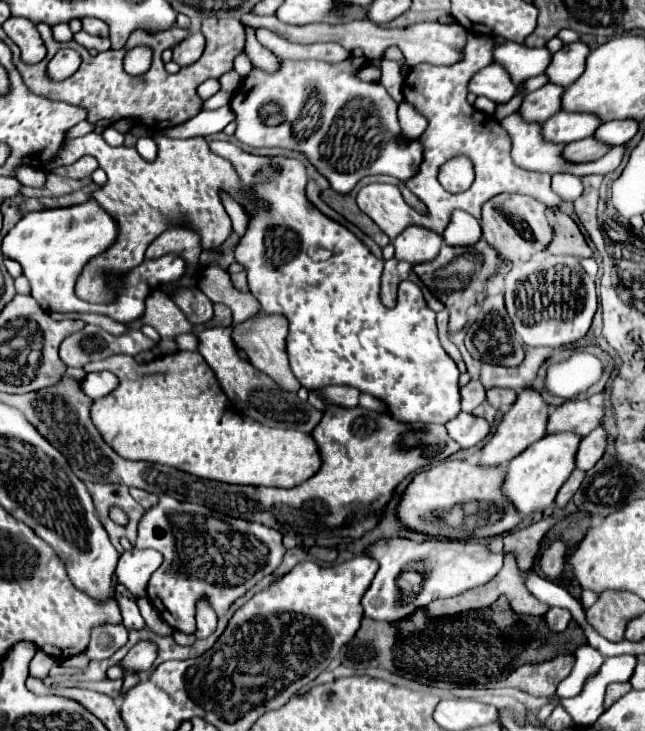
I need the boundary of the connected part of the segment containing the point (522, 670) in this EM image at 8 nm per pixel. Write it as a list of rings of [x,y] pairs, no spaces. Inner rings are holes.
[[[559,655],[551,661],[523,665],[515,669],[505,681],[505,687],[517,687],[535,697],[551,697],[557,685],[569,675],[574,664],[573,655]]]

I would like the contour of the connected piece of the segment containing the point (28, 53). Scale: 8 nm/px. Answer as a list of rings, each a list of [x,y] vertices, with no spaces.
[[[11,17],[3,23],[5,33],[13,39],[13,43],[21,49],[21,59],[29,65],[43,61],[45,57],[45,45],[43,39],[35,27],[35,23],[31,23],[29,19],[21,19],[21,17]]]

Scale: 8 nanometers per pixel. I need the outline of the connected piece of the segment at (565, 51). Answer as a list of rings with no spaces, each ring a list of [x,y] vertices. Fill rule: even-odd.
[[[581,41],[563,45],[563,49],[553,55],[553,61],[545,71],[549,75],[549,81],[563,87],[577,81],[579,75],[585,71],[587,55],[589,55],[589,47]]]

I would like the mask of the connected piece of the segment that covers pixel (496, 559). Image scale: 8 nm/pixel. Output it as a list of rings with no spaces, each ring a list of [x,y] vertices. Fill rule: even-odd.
[[[389,537],[389,539],[377,539],[369,547],[365,547],[363,553],[365,553],[365,557],[375,559],[379,563],[379,569],[377,569],[361,605],[365,609],[365,617],[373,617],[373,619],[381,619],[381,621],[405,619],[417,607],[423,607],[439,597],[455,597],[469,589],[481,587],[487,581],[491,581],[503,565],[503,557],[499,553],[493,553],[489,549],[489,545],[473,541],[473,539],[463,541],[463,539],[429,537],[425,541],[413,541],[407,537]],[[415,561],[421,561],[425,565],[427,577],[425,577],[421,591],[411,601],[405,601],[401,597],[397,577],[409,563],[415,563]]]

